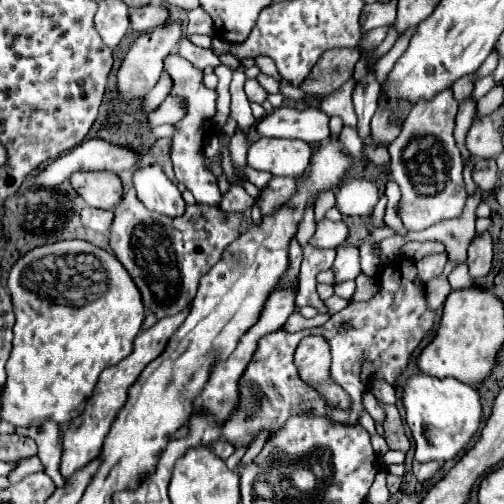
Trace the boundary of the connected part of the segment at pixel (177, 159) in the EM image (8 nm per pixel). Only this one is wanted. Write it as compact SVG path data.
M172 53L166 57L164 61L164 69L170 73L174 87L170 93L184 97L188 101L188 115L176 123L178 131L172 135L172 163L174 163L174 173L176 179L180 183L186 185L188 191L192 191L194 199L198 203L206 203L206 205L220 205L220 189L216 183L216 177L204 169L204 153L202 153L202 145L204 139L210 135L210 119L214 117L216 111L216 91L214 89L206 89L200 85L202 81L202 71L196 69L190 61L186 61L184 57L180 57L178 53Z

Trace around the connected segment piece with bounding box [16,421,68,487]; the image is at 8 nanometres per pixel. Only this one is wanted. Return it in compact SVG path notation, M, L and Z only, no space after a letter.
M44 421L38 427L18 427L16 433L28 435L38 445L38 459L44 465L44 473L58 485L64 487L68 481L60 473L60 457L62 457L62 431L54 421Z

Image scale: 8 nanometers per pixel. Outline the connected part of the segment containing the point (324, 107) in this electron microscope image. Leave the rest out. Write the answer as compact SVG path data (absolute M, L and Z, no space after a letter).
M350 79L328 97L322 97L322 101L318 103L318 109L324 111L328 117L338 115L344 121L344 125L356 127L356 115L354 115L354 105L352 105L354 87L356 87L356 81Z

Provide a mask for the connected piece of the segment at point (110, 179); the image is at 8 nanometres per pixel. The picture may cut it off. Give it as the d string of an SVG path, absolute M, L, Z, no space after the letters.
M78 171L72 173L70 183L90 207L112 209L122 199L120 177L112 171Z

